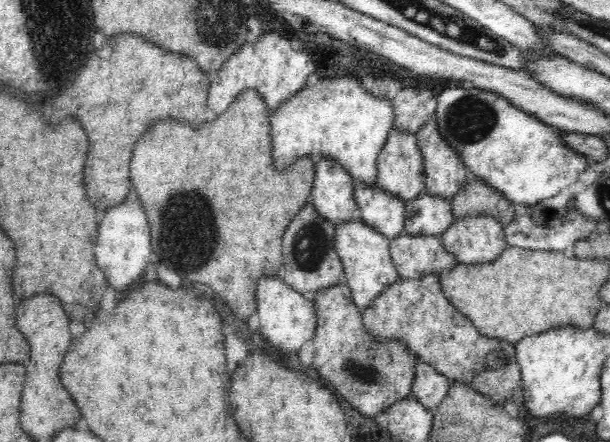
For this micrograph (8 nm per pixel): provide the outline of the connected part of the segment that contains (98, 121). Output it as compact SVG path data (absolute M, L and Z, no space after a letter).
M108 36L104 42L100 42L100 46L96 46L96 50L92 50L92 54L88 54L88 62L84 62L80 72L72 78L72 84L68 88L56 90L52 122L64 120L64 114L80 114L80 122L84 122L84 132L88 134L90 152L86 160L86 186L88 198L92 198L92 206L103 208L106 212L110 207L126 202L125 196L131 187L128 168L131 165L132 150L136 146L136 138L144 134L144 126L148 126L152 118L174 114L172 118L184 118L184 125L204 122L204 118L210 118L207 110L209 81L207 74L198 65L184 54L170 53L138 36Z

